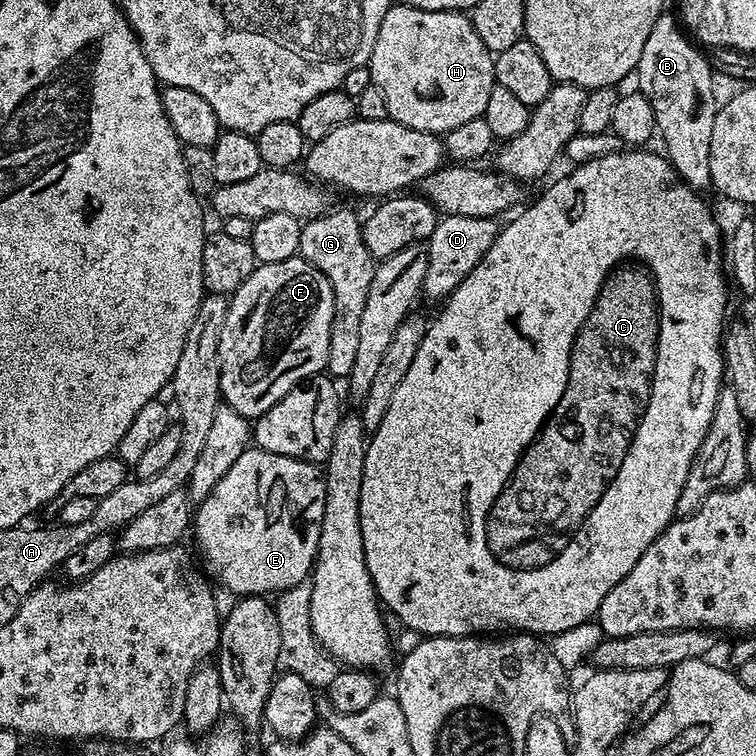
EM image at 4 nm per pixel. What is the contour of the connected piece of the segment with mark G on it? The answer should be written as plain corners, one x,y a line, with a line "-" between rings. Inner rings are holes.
348,208
328,210
312,217
300,229
299,255
315,266
326,282
330,282
330,290
334,294
334,318
330,322
330,350
324,366
329,377
346,378
350,370
354,370
360,320
377,265
370,250
366,250
361,217
356,217

